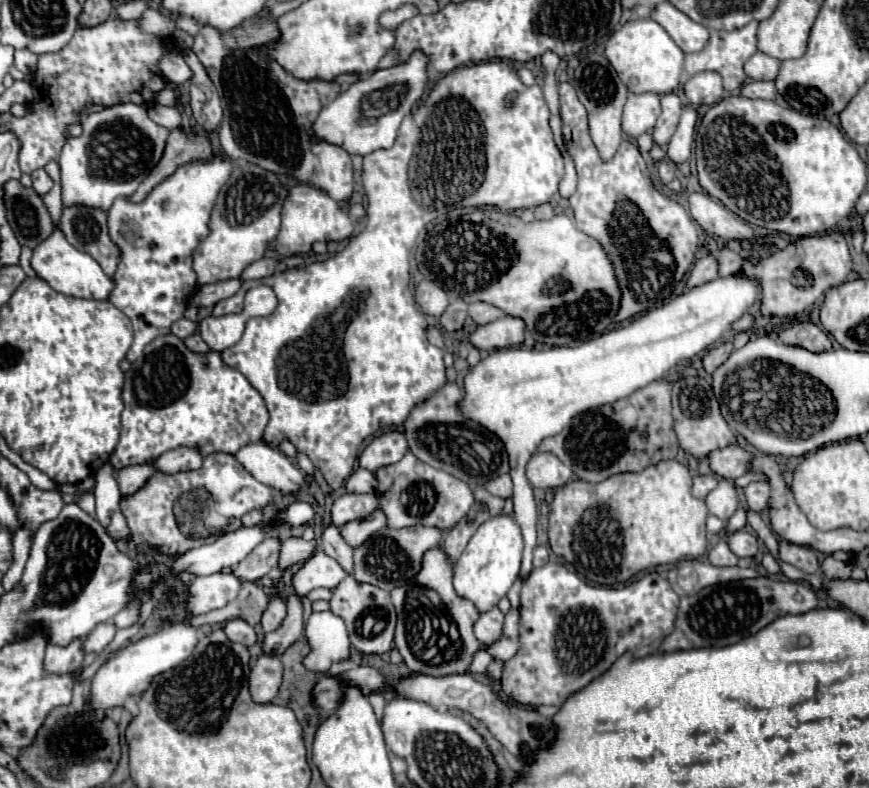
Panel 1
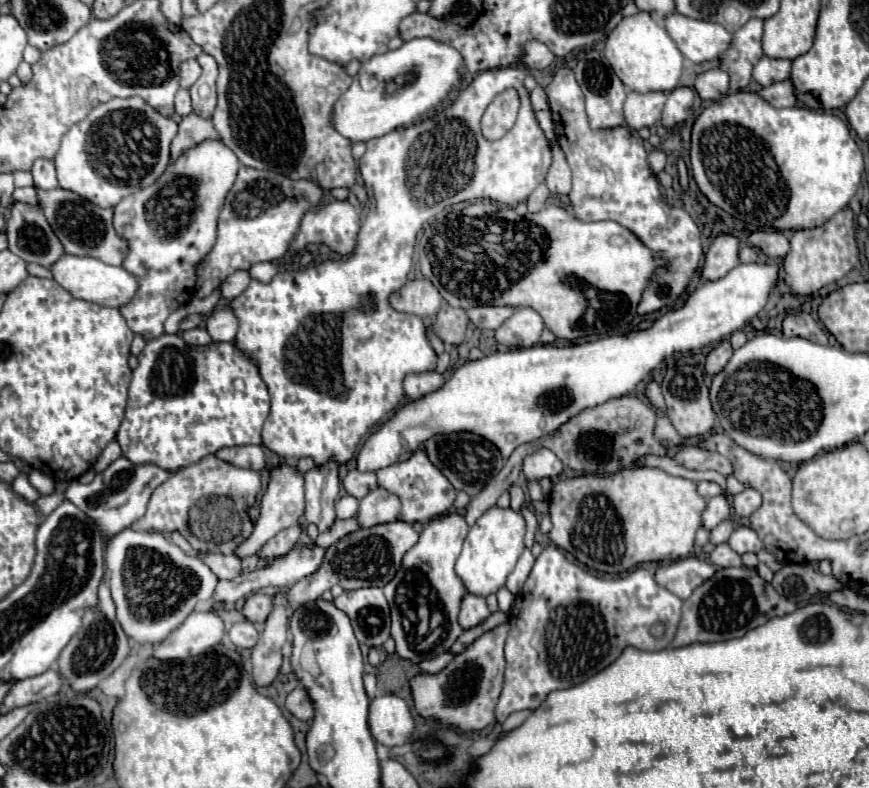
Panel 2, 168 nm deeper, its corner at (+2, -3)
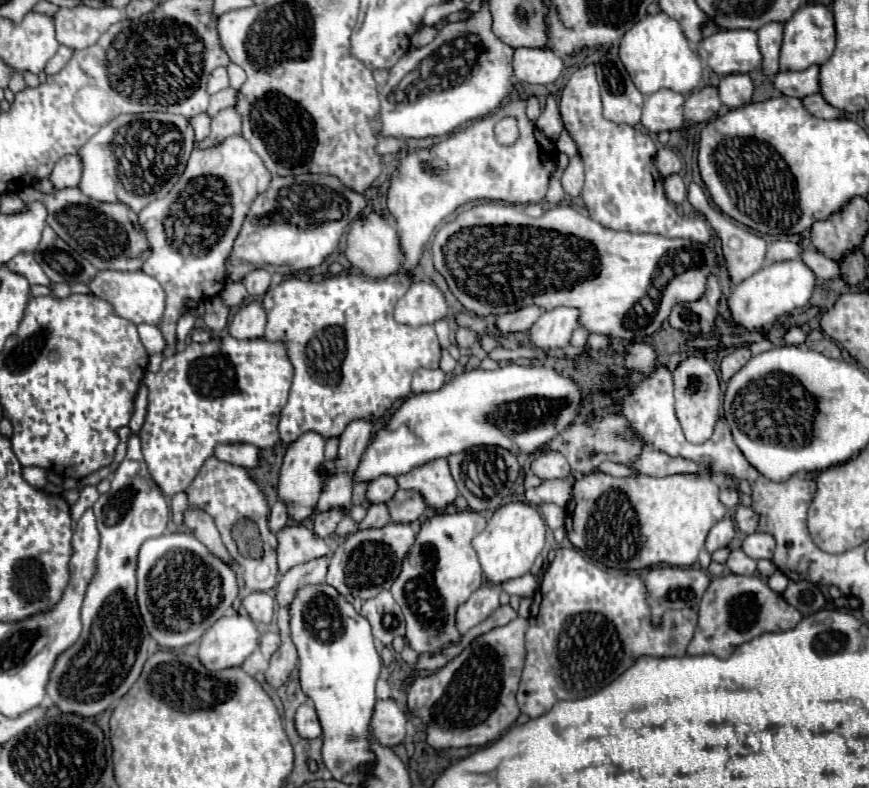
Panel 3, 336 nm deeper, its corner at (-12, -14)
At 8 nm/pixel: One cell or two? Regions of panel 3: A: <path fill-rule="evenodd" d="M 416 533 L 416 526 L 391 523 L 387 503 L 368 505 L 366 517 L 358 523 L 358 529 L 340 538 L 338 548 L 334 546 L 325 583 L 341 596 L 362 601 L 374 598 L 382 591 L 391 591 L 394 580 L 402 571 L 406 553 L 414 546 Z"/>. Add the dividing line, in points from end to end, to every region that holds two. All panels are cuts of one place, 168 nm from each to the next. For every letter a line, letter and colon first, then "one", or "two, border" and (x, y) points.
A: two, border (390, 523), (388, 522), (381, 527), (358, 529)

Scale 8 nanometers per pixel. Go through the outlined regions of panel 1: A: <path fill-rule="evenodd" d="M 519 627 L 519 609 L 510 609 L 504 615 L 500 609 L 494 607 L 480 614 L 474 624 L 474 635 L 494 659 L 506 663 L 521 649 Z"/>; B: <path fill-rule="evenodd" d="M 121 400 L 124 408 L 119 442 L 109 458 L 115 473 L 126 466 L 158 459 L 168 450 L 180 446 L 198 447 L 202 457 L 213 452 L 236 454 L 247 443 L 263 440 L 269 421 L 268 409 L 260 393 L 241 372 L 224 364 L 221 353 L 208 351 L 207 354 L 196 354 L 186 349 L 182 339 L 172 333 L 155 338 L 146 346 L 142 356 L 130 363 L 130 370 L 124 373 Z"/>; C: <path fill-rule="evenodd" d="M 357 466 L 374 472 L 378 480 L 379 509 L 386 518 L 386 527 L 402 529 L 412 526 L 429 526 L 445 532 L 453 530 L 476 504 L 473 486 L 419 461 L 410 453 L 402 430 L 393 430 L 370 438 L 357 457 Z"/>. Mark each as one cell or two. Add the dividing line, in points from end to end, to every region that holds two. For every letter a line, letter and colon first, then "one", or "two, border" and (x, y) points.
A: two, border (505, 615), (501, 636), (486, 648)
B: one
C: two, border (408, 450), (399, 459), (380, 467), (375, 473)

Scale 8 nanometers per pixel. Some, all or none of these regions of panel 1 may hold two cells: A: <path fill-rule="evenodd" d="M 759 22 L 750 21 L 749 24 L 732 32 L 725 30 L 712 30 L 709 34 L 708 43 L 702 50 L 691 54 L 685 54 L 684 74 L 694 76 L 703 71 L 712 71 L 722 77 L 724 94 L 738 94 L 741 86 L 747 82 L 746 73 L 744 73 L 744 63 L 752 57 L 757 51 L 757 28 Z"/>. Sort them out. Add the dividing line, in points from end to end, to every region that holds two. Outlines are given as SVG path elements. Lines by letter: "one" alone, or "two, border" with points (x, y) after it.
A: one

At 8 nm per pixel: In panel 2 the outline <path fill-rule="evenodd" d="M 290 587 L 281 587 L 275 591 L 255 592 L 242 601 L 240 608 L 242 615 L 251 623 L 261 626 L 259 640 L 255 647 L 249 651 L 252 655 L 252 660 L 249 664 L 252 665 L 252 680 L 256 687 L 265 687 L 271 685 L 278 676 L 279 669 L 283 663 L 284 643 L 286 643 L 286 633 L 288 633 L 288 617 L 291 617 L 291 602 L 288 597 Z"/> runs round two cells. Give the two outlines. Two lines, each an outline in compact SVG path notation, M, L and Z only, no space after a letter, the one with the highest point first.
M290 587L272 591L272 612L261 625L259 640L249 651L252 660L252 680L256 687L271 685L278 676L283 663L284 643L288 633L288 617L291 617L291 602L288 597Z
M266 591L255 592L242 601L240 608L242 615L251 623L261 626L265 618L272 612L272 593Z

